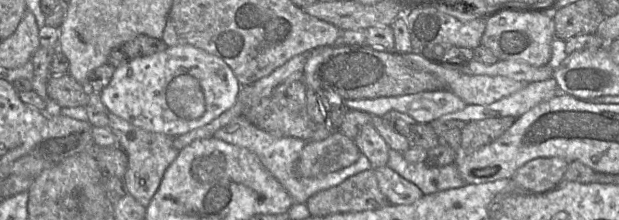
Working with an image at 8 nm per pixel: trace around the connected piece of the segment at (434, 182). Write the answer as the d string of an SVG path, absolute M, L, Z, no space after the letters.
M391 148L387 167L415 184L424 195L461 188L466 185L466 182L459 174L456 164L432 167L424 162L410 163L403 157L402 153Z

